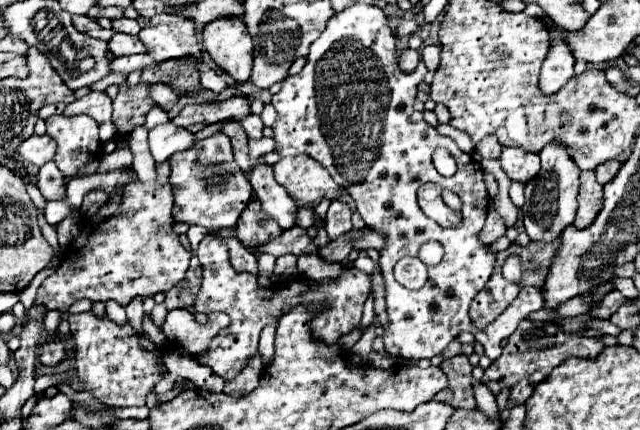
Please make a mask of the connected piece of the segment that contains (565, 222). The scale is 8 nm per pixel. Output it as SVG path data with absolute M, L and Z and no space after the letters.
M550 143L542 149L542 169L536 179L526 185L526 203L522 207L524 213L524 229L530 241L554 241L562 235L562 231L574 223L576 213L576 195L578 195L578 175L580 169L568 155L566 147L560 143Z

